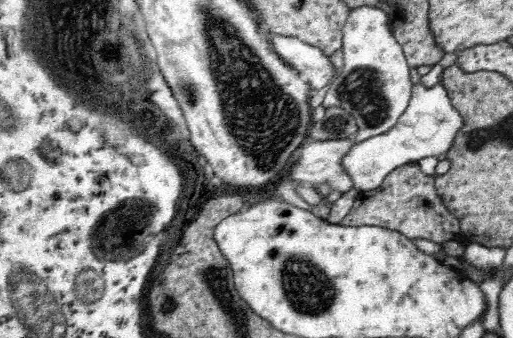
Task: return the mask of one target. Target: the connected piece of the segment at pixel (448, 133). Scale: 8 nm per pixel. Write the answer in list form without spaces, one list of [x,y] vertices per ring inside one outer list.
[[[443,75],[432,87],[422,83],[412,87],[412,96],[407,111],[401,115],[395,127],[386,134],[355,143],[353,151],[345,159],[345,168],[349,170],[354,188],[361,196],[369,191],[377,191],[383,186],[387,175],[407,162],[419,162],[434,157],[443,159],[457,145],[457,135],[465,129],[465,120],[451,103],[448,91],[443,85]]]

